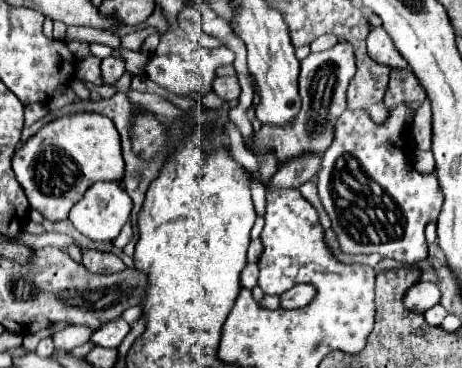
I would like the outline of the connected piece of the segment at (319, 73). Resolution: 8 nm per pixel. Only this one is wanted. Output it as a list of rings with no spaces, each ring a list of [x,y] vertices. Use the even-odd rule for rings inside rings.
[[[338,42],[328,50],[310,53],[300,65],[302,73],[298,79],[298,89],[302,107],[298,115],[284,127],[262,125],[260,131],[254,131],[254,139],[258,139],[258,143],[274,147],[278,165],[284,165],[288,159],[300,157],[304,153],[324,153],[326,147],[330,147],[334,139],[334,123],[342,115],[342,111],[346,111],[346,87],[356,73],[354,49],[349,42]],[[314,79],[320,81],[313,81]]]

